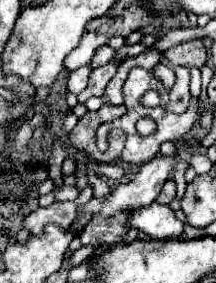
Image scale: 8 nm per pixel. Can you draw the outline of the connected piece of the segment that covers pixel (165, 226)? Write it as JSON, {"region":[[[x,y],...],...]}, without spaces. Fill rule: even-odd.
{"region":[[[151,203],[143,209],[131,213],[129,227],[143,231],[153,239],[167,239],[167,237],[181,237],[183,223],[175,217],[175,211],[169,205]]]}

